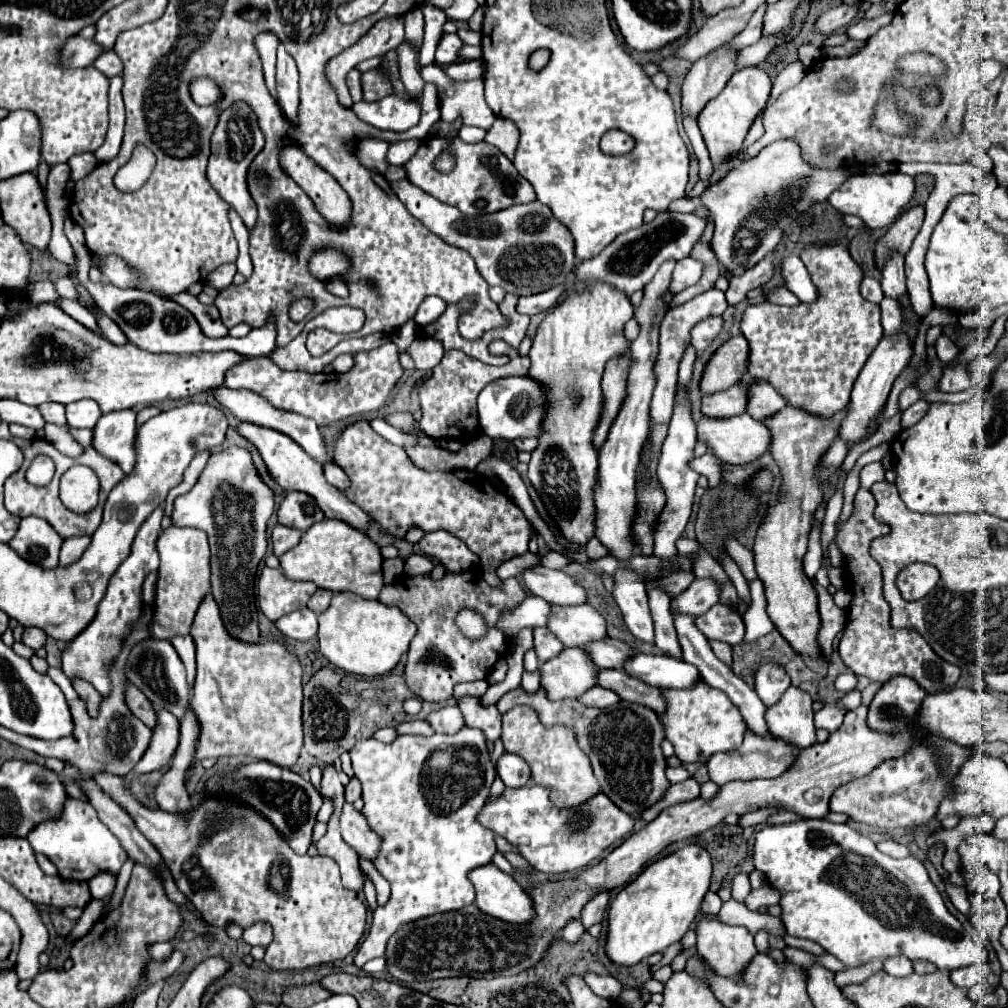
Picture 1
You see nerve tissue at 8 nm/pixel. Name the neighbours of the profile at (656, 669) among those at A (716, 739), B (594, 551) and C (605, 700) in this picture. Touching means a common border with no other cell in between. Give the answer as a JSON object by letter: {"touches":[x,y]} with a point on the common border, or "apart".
{"A":{"touches":[681,688]},"B":"apart","C":"apart"}

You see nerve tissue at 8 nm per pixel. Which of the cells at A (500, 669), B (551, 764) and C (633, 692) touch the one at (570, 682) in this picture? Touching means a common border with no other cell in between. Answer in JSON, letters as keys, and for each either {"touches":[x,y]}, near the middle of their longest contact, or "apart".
{"A":"apart","B":"apart","C":{"touches":[595,678]}}

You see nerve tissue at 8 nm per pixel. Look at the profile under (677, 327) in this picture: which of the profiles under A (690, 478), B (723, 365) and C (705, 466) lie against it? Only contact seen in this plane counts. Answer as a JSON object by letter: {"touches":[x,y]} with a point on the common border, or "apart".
{"A":{"touches":[673,404]},"B":"apart","C":"apart"}

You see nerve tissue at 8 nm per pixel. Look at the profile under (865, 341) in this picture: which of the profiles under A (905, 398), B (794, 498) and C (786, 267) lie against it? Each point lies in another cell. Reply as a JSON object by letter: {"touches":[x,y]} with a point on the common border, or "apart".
{"A":"apart","B":{"touches":[813,413]},"C":{"touches":[810,280]}}

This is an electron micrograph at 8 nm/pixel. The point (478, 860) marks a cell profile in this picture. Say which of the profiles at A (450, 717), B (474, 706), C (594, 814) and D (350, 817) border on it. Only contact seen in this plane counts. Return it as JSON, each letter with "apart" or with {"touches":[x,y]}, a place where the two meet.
{"A":{"touches":[450,733]},"B":{"touches":[479,731]},"C":{"touches":[482,824]},"D":{"touches":[375,831]}}

